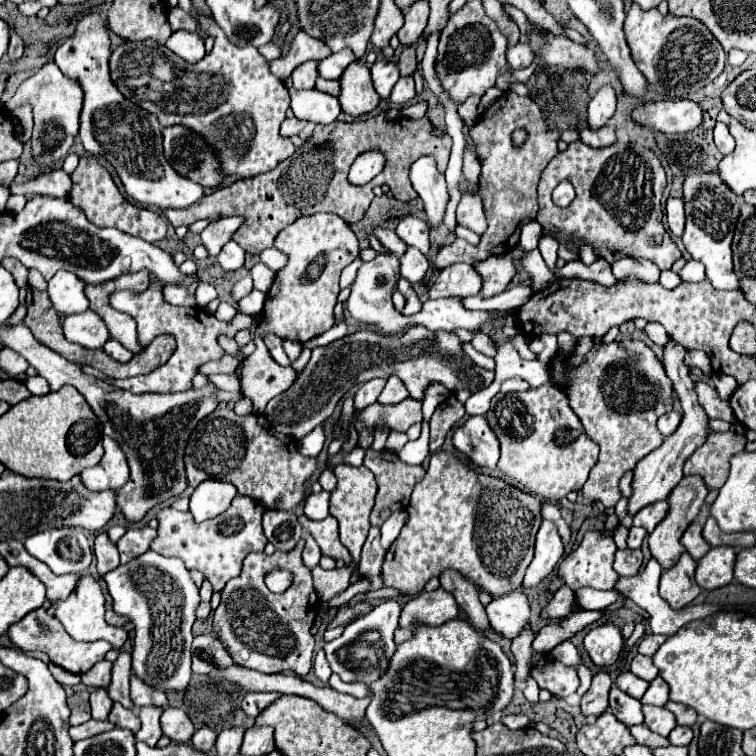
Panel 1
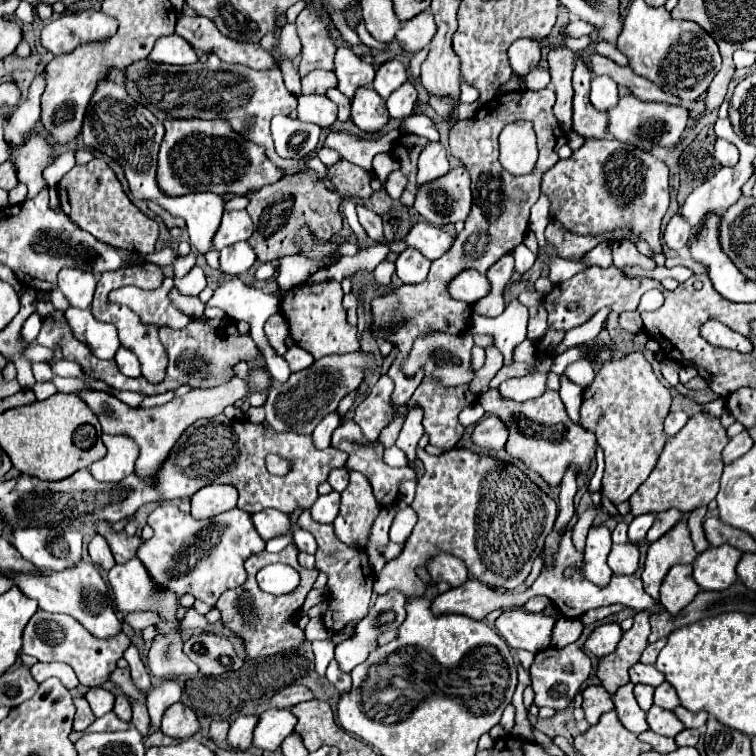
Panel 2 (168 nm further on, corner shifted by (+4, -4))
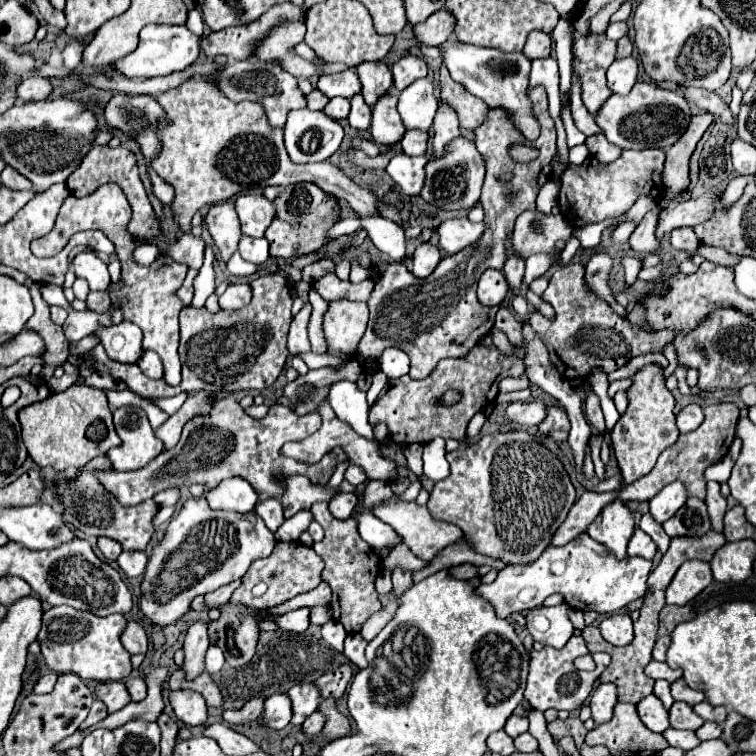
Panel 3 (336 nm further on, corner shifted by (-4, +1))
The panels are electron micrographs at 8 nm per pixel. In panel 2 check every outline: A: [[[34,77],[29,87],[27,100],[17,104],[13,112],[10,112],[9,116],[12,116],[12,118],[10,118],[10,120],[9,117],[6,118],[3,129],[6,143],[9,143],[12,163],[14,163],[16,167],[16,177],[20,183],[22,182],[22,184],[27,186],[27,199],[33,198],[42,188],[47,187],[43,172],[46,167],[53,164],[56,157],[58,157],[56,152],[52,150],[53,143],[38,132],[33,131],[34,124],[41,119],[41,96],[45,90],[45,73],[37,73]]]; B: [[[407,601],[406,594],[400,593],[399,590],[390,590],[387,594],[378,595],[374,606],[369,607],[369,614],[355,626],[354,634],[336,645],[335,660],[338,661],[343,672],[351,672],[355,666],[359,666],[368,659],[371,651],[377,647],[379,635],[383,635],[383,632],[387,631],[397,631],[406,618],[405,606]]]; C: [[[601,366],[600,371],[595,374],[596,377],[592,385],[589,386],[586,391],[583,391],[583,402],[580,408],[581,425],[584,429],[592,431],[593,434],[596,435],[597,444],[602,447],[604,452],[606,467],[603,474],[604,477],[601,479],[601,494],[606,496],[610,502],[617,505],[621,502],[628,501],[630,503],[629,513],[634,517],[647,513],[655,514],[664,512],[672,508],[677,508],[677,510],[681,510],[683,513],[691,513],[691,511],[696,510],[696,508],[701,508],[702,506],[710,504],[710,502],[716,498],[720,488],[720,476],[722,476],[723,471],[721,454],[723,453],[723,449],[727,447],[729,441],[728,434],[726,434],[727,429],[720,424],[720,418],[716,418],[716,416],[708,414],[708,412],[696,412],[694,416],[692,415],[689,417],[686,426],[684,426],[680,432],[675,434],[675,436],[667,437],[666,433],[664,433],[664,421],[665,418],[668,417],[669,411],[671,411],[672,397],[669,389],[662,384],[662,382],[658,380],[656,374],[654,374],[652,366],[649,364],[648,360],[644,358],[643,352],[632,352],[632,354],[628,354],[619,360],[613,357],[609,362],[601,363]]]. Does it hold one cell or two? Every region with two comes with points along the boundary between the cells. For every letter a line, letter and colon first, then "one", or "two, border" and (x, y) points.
A: two, border (33, 131), (18, 144), (14, 146), (12, 144), (9, 145)
B: one
C: two, border (667, 437), (650, 473), (628, 500)

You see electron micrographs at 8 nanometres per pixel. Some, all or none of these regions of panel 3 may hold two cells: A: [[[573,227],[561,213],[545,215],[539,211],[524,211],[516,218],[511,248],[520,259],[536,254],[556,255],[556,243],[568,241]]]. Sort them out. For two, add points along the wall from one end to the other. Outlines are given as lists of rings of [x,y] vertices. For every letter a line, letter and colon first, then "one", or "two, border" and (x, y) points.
A: one

